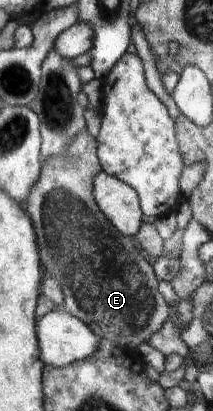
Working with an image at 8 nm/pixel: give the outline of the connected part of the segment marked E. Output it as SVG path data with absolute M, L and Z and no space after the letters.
M80 132L70 142L64 156L52 156L42 163L38 182L30 188L26 198L26 210L32 218L36 246L44 274L52 276L62 290L62 309L79 318L101 340L135 348L146 342L167 321L168 305L158 289L158 280L145 253L134 244L131 237L122 234L96 204L93 195L94 176L101 171L97 156L97 140L86 132Z

